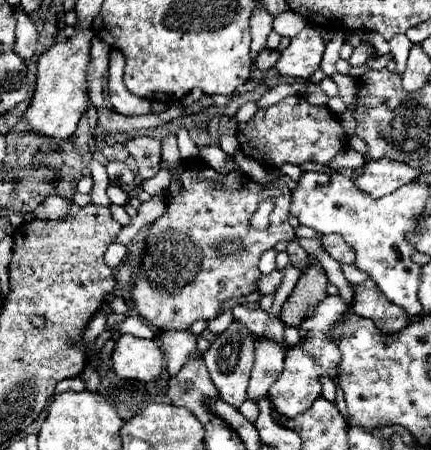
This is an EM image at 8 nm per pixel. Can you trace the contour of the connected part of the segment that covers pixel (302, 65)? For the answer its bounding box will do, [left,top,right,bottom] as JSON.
[275,24,325,80]

